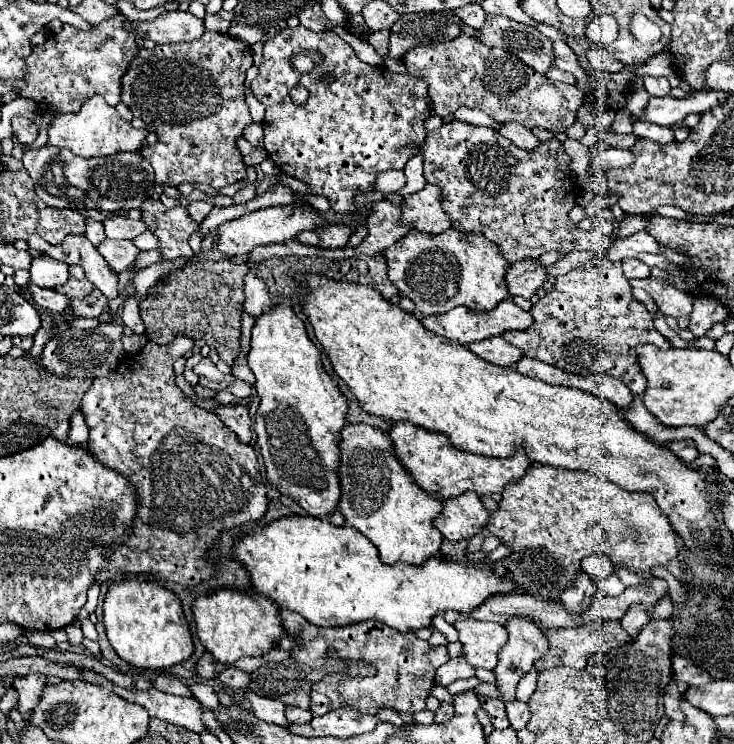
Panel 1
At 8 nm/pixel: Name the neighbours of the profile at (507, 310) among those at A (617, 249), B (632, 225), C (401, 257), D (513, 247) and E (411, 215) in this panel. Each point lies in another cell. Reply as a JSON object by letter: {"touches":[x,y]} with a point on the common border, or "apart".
{"A":{"touches":[522,330]},"B":"apart","C":{"touches":[467,308]},"D":"apart","E":"apart"}

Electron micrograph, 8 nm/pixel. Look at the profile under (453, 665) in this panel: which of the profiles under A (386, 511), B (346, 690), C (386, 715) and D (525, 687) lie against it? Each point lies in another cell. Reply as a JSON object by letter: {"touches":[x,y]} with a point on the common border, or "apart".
{"A":"apart","B":{"touches":[438,668]},"C":"apart","D":"apart"}

